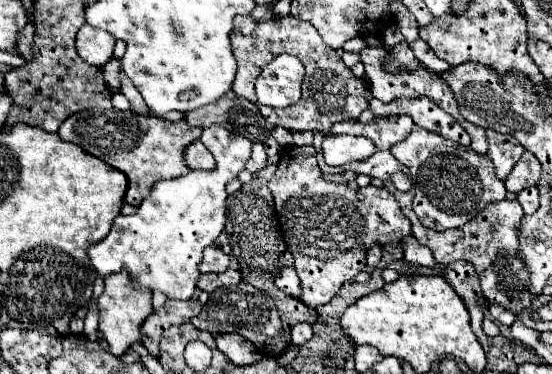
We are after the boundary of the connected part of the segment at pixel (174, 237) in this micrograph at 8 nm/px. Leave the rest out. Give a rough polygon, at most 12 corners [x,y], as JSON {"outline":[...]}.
{"outline":[[202,133],[212,173],[160,181],[88,249],[98,275],[192,299],[252,143]]}

